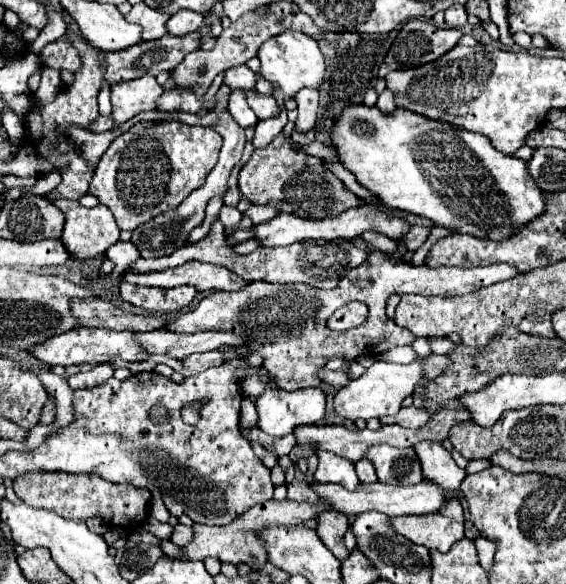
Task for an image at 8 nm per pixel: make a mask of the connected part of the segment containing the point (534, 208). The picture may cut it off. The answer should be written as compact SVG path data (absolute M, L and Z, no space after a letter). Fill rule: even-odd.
M353 105L341 113L333 127L331 139L339 151L341 163L383 205L431 219L437 227L445 227L455 233L477 235L479 239L503 241L513 237L515 231L525 223L545 213L543 193L533 183L527 161L505 155L497 151L485 135L457 129L451 123L421 117L407 109L397 109L391 115L385 115L377 107Z

